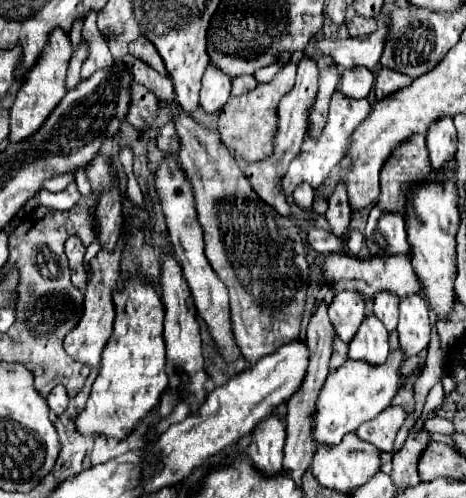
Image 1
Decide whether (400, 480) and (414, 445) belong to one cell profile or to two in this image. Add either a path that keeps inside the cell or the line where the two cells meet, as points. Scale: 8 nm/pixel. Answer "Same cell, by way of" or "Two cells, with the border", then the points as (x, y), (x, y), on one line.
Same cell, by way of (404, 463)

